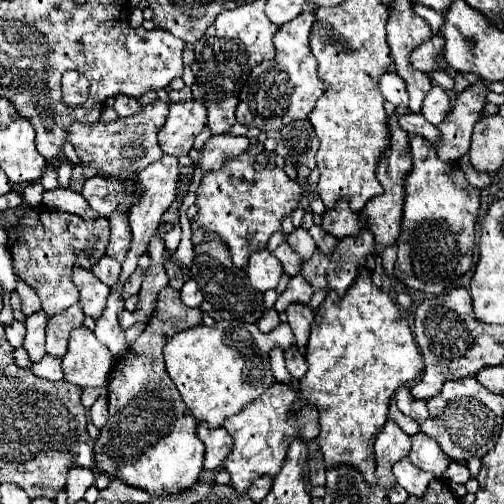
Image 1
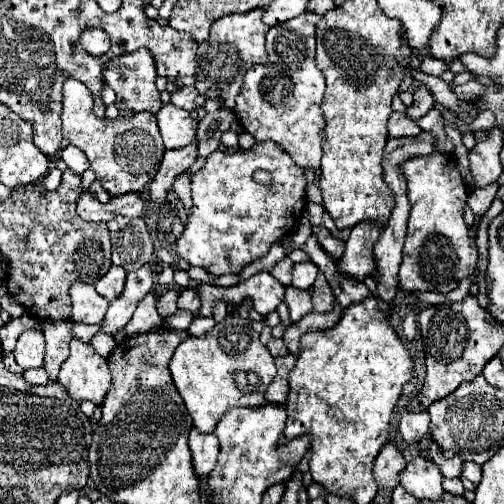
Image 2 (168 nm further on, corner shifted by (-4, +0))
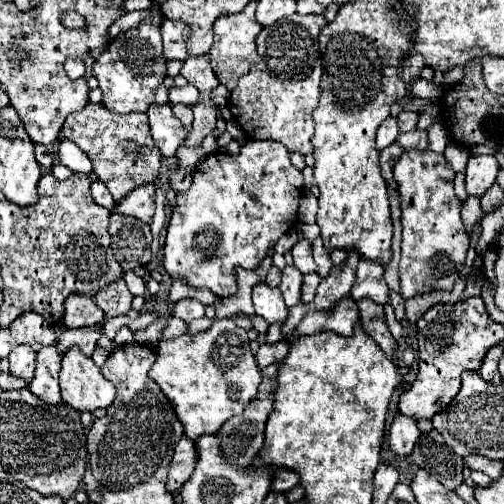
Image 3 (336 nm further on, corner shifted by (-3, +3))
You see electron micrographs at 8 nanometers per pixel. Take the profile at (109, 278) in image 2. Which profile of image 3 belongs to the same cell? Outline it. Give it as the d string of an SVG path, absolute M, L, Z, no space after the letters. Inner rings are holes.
M120 277L118 281L114 281L114 283L106 285L104 289L100 289L94 295L94 301L102 307L102 311L104 311L106 317L116 317L116 315L128 313L132 297L134 295L128 291L124 277Z

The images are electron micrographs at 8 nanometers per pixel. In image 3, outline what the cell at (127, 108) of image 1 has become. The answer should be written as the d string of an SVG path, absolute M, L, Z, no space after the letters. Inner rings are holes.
M154 3L152 11L156 13L154 19L142 21L136 29L120 33L114 37L94 63L94 77L102 89L102 103L114 113L132 113L132 111L146 111L152 103L168 103L168 91L164 87L166 77L166 61L162 61L162 37L158 33L158 25L162 23L160 5Z

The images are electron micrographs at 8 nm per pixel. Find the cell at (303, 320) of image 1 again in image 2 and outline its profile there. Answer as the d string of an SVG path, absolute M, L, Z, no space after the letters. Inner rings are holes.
M291 284L285 286L285 304L289 306L291 322L295 322L295 324L297 324L307 312L313 310L309 290L297 290L297 288L291 288Z

